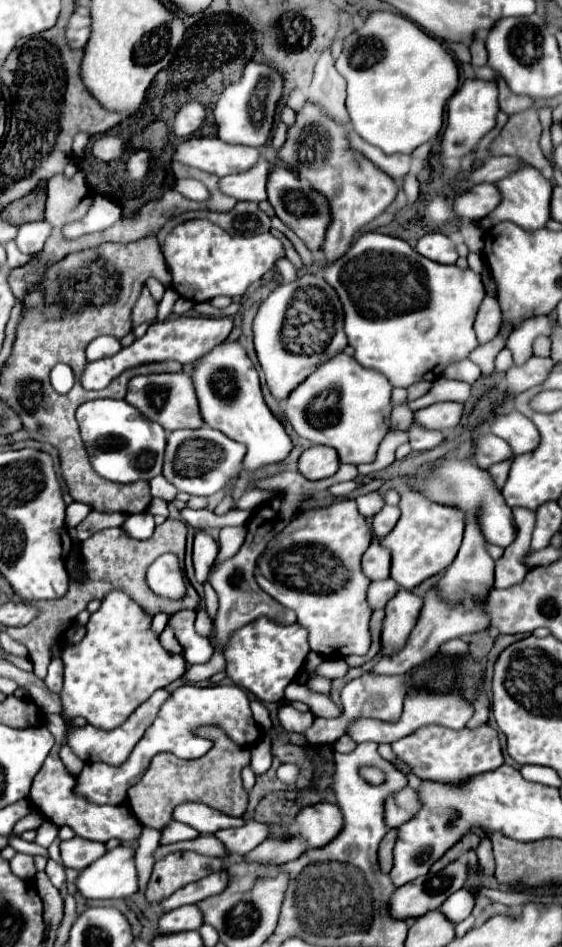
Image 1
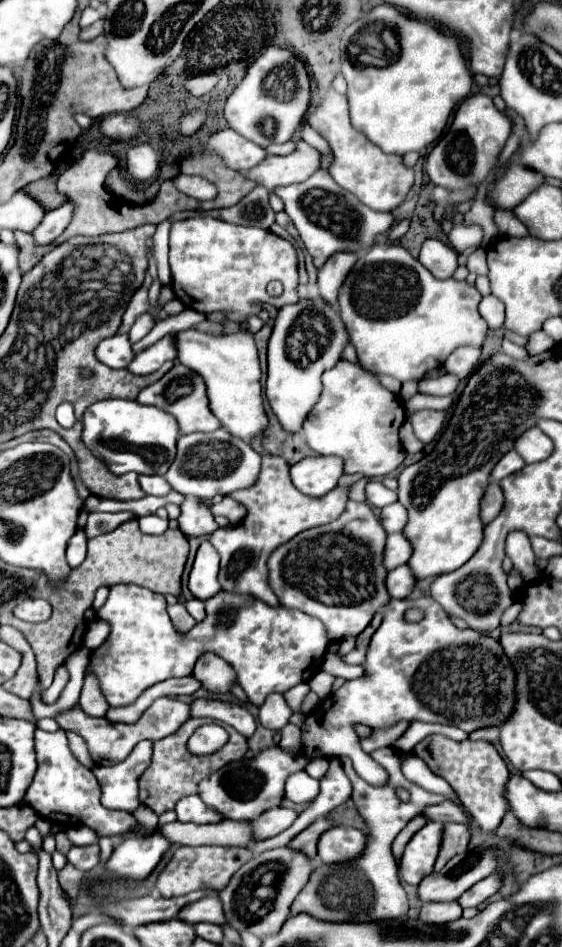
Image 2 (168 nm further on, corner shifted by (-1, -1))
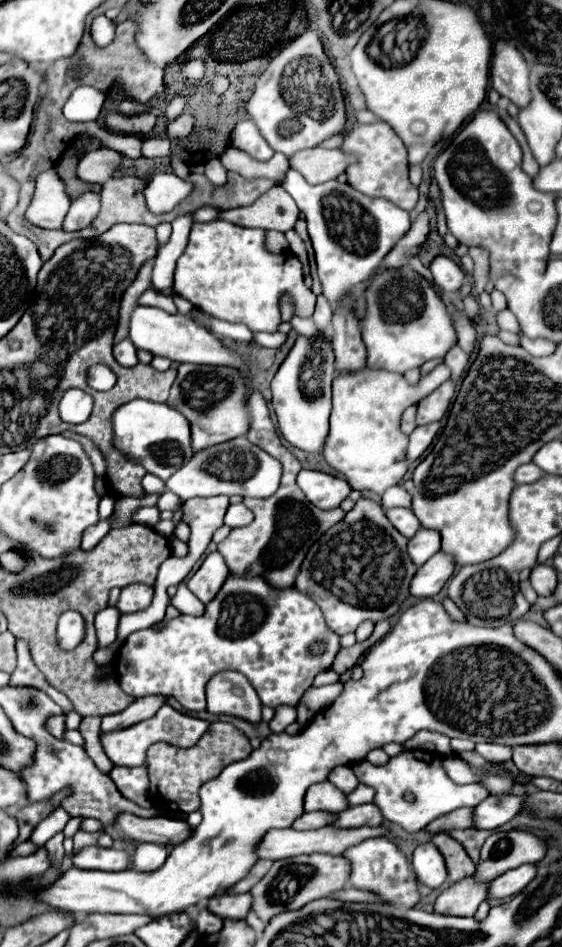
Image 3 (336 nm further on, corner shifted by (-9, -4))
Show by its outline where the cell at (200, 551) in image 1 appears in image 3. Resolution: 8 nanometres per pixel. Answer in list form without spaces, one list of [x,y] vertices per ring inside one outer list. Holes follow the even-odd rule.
[[[214,551],[210,555],[206,555],[204,563],[200,565],[200,569],[194,573],[194,577],[188,581],[188,589],[202,601],[208,603],[216,597],[216,593],[220,591],[220,587],[224,585],[224,581],[228,579],[230,571],[226,567],[224,557]]]

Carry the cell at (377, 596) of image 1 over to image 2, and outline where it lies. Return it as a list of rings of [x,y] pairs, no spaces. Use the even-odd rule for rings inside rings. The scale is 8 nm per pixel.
[[[400,566],[396,570],[388,572],[386,588],[392,598],[406,598],[416,586],[416,576],[408,566]]]

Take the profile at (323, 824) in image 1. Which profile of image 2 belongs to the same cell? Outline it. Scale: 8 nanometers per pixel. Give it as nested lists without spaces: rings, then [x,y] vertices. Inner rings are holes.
[[[336,826],[322,834],[318,842],[318,858],[324,864],[342,864],[364,852],[366,836],[356,828]]]

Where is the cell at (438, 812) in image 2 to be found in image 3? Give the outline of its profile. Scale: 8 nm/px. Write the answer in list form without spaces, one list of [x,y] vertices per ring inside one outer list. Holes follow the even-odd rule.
[[[486,797],[474,807],[474,827],[476,829],[496,829],[516,817],[522,809],[522,797]]]

